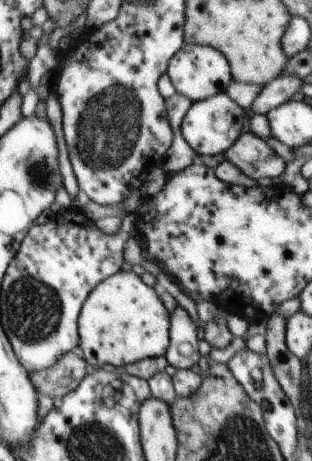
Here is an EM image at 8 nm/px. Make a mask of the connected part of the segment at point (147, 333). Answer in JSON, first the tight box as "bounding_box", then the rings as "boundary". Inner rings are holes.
{"bounding_box":[78,269,170,371],"boundary":[[[122,269],[104,279],[91,291],[78,317],[78,335],[85,361],[97,369],[103,367],[119,371],[126,365],[166,354],[170,344],[170,314],[154,288],[145,284],[135,272]]]}

